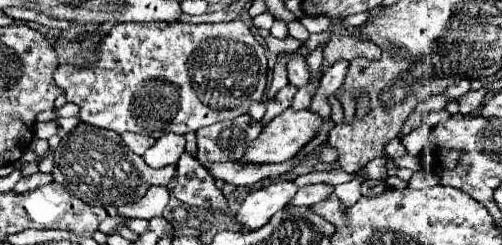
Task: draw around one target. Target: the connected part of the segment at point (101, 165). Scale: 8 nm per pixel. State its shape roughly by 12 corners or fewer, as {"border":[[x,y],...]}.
{"border":[[82,122],[52,176],[88,204],[122,206],[168,184],[120,134]]}

